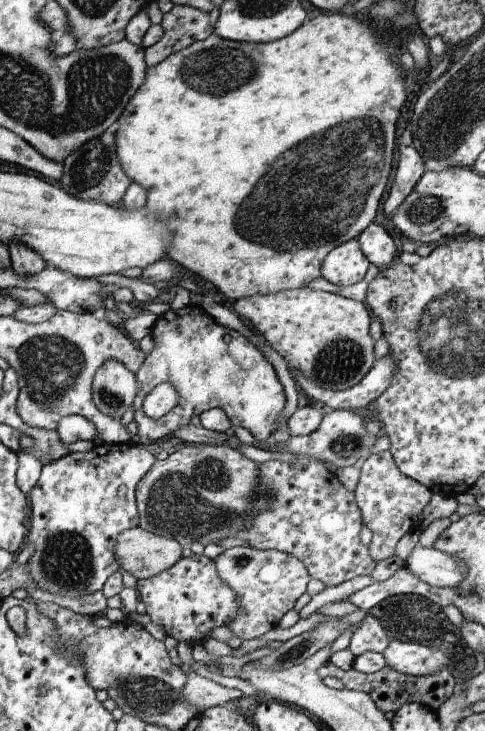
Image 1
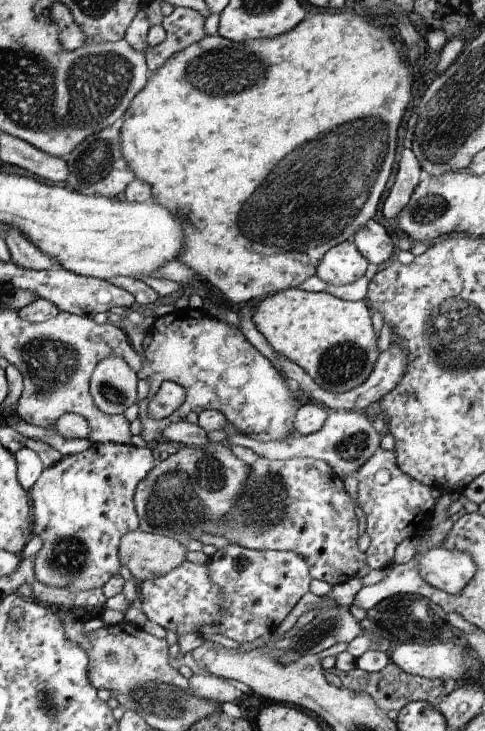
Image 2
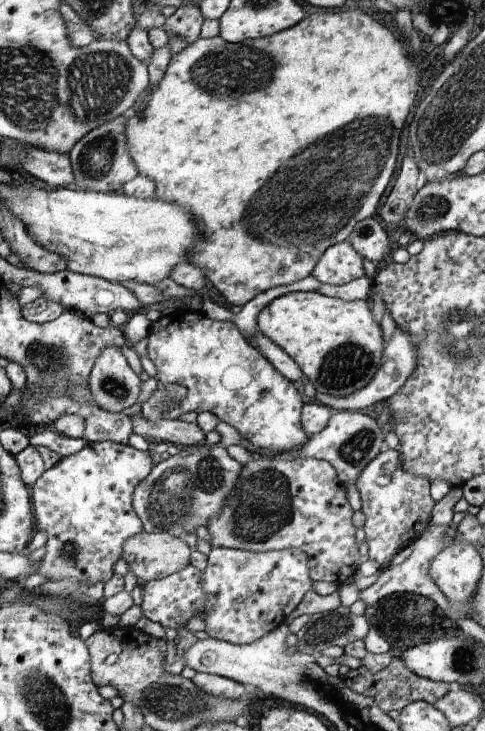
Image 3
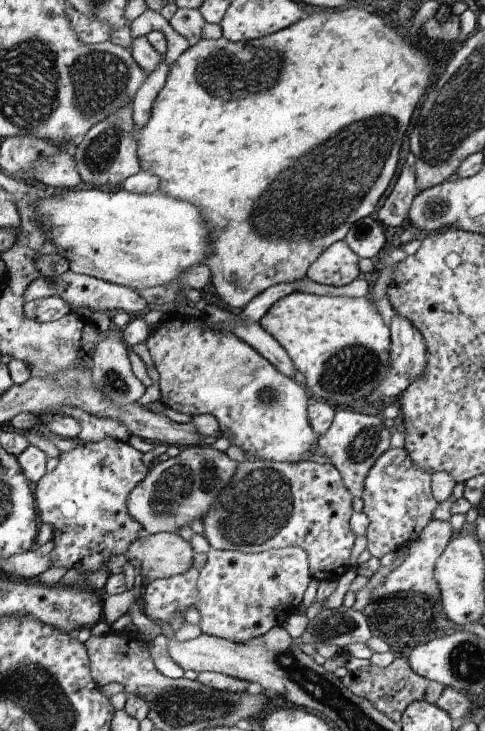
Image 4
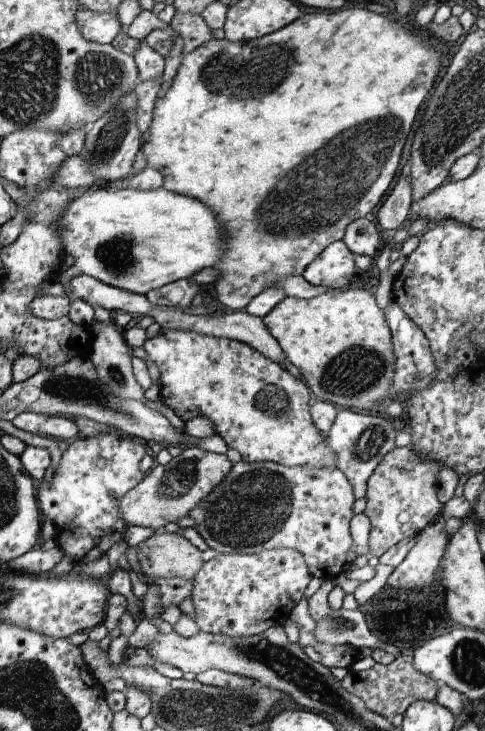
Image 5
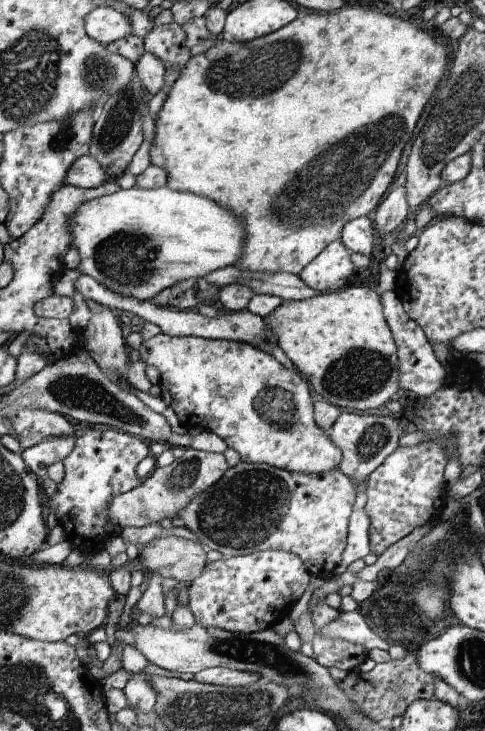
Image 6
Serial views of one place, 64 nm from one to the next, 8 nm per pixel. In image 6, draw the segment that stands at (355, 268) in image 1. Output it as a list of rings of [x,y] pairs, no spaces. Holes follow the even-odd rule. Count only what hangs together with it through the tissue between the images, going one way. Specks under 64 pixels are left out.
[[[342,240],[330,243],[326,250],[308,263],[299,277],[315,291],[340,290],[346,286],[354,266],[350,260],[349,250]]]

